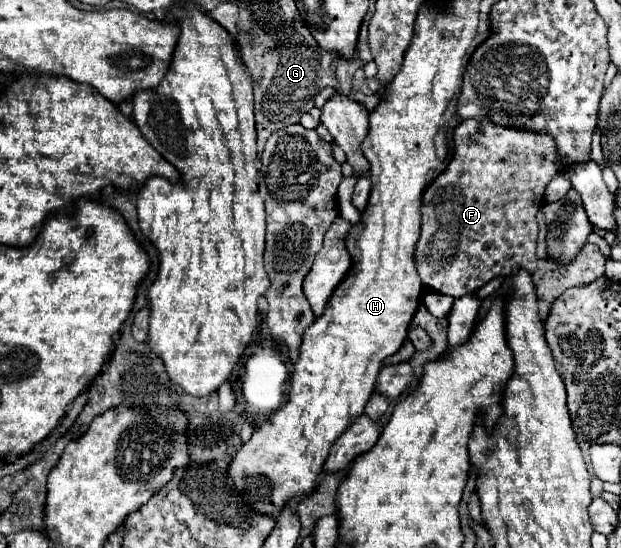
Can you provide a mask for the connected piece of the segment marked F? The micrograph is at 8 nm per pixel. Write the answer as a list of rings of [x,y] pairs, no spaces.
[[[468,120],[458,124],[454,130],[454,152],[450,164],[422,194],[422,226],[414,252],[414,264],[422,284],[440,294],[460,298],[476,292],[492,278],[514,274],[518,268],[534,272],[538,266],[536,212],[544,202],[546,184],[560,172],[554,162],[556,146],[546,134],[504,128],[486,120]]]

